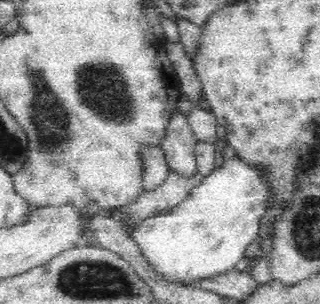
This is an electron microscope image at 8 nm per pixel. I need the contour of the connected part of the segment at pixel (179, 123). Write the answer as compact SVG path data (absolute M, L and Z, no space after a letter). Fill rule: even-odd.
M179 113L173 116L170 123L170 127L167 128L167 137L163 139L160 147L165 152L166 161L169 163L170 170L185 178L191 178L198 172L198 164L196 161L196 154L194 152L197 140L193 137L192 129L190 128L189 121L187 121L187 117L185 115L181 115L181 113Z

